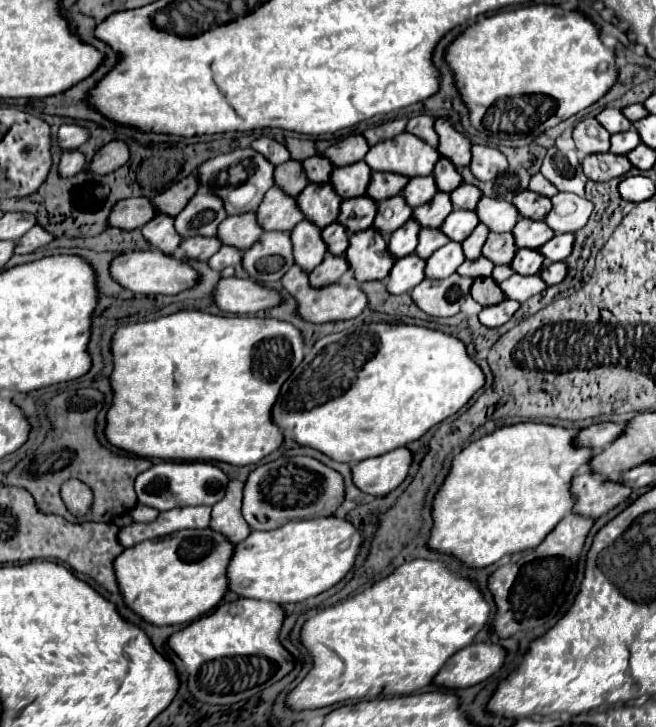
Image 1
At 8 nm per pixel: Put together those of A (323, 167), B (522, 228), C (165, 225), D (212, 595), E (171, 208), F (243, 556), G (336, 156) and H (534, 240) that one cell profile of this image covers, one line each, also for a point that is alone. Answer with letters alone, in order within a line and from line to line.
A
B H
C
D
E
F
G

